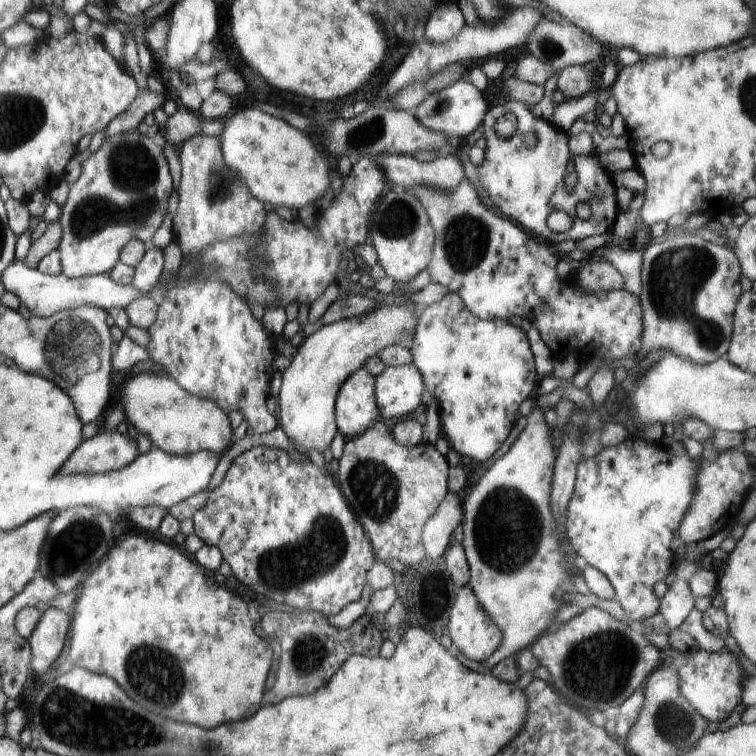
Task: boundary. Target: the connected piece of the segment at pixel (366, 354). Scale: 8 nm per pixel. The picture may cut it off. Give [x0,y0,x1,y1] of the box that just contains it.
[276,298,421,452]

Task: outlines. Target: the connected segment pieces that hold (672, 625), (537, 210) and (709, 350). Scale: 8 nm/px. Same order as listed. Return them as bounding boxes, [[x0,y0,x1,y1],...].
[[658,580,694,631],[478,100,620,246],[640,233,743,363]]

